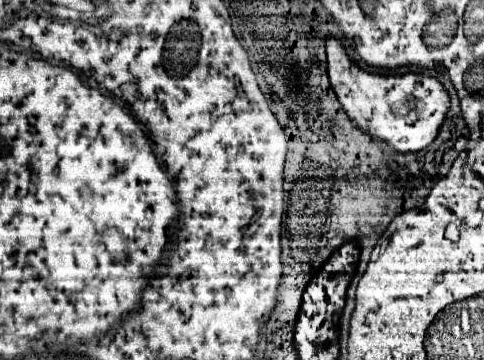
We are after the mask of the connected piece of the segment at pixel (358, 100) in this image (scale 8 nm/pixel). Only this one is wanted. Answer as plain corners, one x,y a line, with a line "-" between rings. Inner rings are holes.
333,40
327,42
327,72
331,88
351,122
361,132
379,138
401,154
419,152
429,146
449,110
449,94
439,80
414,72
405,76
371,76
351,62
345,48
-
419,100
423,100
423,110
417,110

